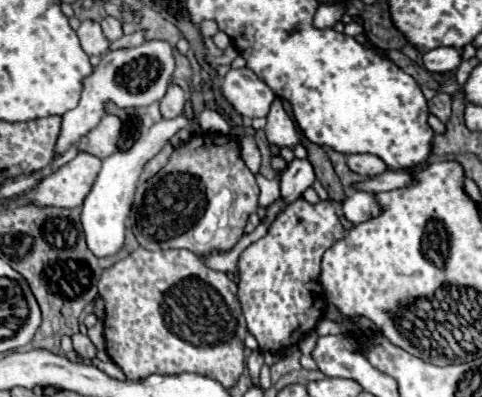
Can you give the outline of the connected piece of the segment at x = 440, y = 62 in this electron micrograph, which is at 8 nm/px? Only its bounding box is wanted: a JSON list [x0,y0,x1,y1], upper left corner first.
[424,47,462,73]

